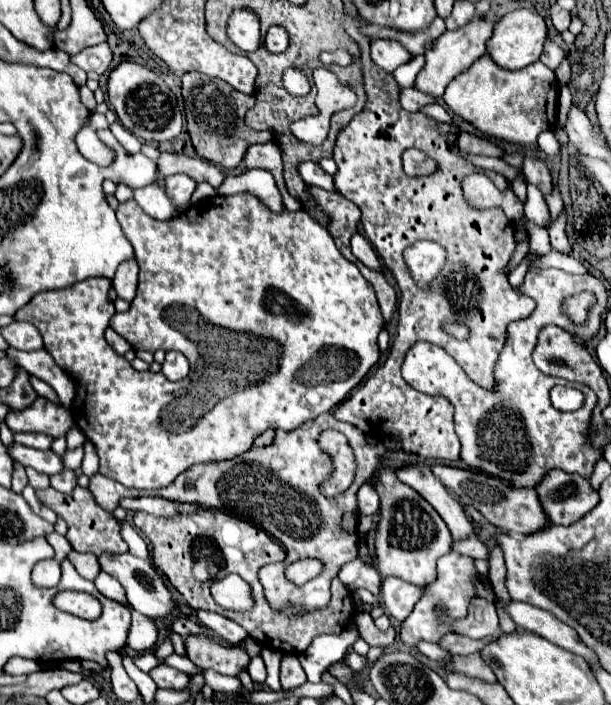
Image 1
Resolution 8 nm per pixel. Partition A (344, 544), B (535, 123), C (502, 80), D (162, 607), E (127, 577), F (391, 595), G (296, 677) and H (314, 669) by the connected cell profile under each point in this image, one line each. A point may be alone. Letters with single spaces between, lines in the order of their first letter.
A
B C
D E
F
G
H

